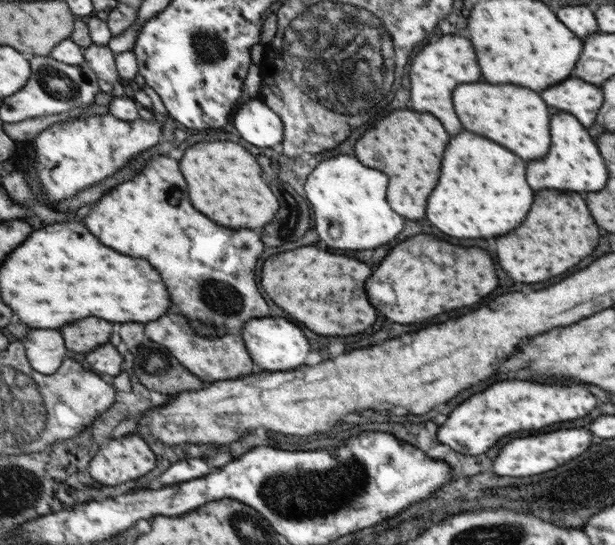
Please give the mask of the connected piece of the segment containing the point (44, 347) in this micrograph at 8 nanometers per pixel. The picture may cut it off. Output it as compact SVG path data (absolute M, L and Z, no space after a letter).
M31 330L23 345L29 344L28 360L37 372L51 375L61 367L67 354L63 338L57 330Z

